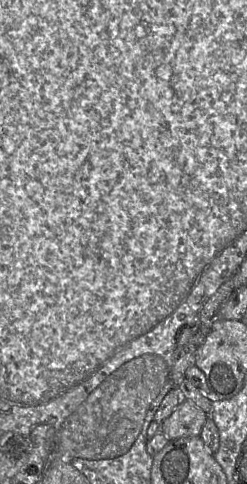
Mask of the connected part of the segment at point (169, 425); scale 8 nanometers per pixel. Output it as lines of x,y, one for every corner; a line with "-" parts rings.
183,400
173,413
163,421
162,434
164,434
168,441
200,436
208,417
208,414
197,407
192,401

